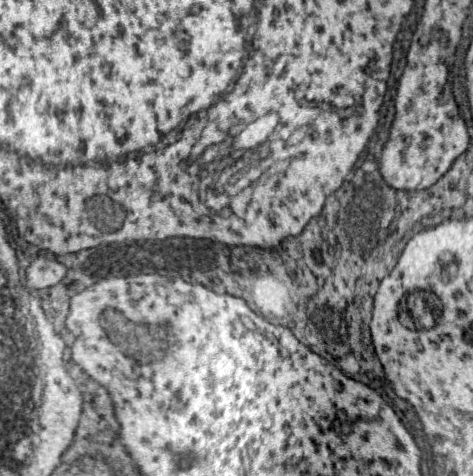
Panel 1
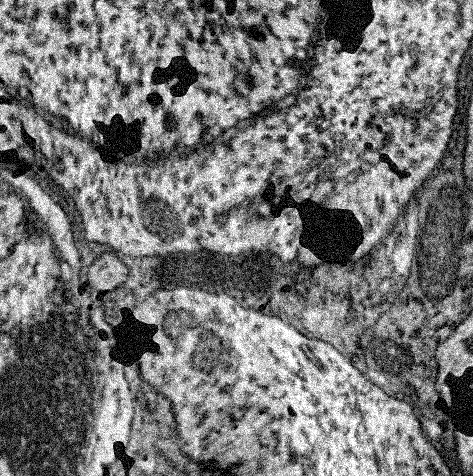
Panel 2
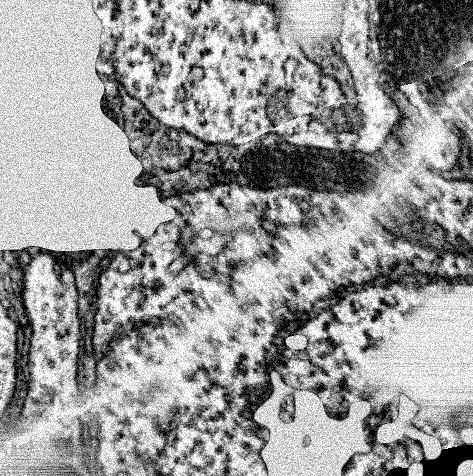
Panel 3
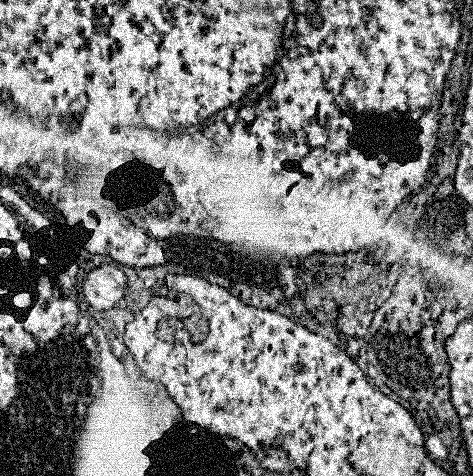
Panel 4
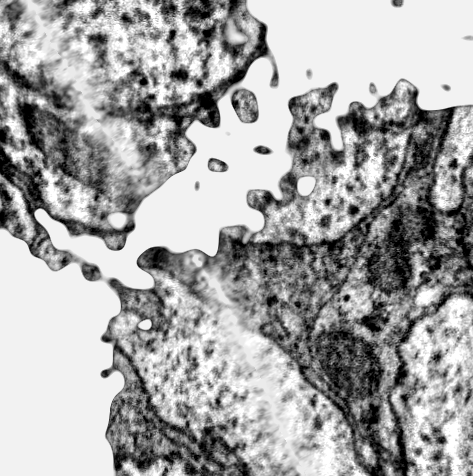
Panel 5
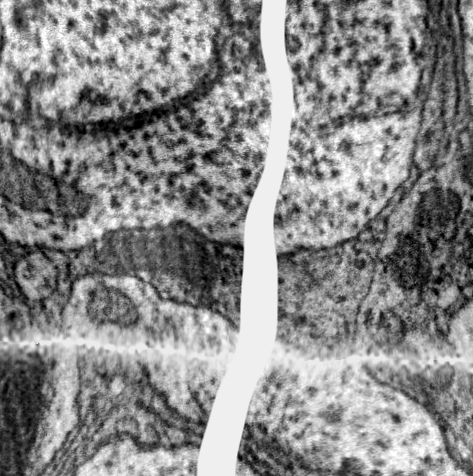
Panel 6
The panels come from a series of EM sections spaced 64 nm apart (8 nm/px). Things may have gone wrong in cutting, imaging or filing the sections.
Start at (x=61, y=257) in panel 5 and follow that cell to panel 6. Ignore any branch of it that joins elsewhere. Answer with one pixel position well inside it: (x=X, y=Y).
(x=36, y=277)

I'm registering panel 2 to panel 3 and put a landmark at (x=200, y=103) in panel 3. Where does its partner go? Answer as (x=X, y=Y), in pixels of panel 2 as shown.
(x=290, y=353)

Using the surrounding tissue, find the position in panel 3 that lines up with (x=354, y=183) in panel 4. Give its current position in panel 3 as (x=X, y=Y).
(x=167, y=263)

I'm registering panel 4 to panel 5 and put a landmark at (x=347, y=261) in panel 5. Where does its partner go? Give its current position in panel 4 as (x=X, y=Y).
(x=398, y=260)

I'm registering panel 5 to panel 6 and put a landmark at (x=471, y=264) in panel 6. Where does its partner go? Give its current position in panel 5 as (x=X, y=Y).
(x=454, y=275)

